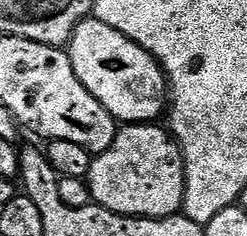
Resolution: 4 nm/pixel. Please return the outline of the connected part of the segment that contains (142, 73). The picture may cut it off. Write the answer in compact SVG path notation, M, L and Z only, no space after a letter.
M86 17L73 28L67 44L75 77L121 125L149 125L162 118L167 103L167 81L156 59L137 43L96 17Z

